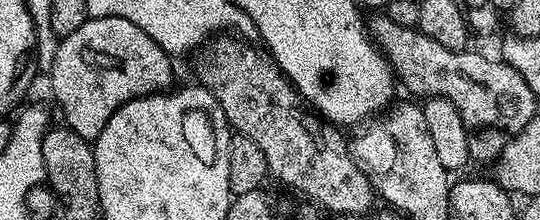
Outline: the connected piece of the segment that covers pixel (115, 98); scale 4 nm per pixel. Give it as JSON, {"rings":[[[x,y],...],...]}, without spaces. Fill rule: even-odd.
{"rings":[[[89,18],[78,28],[78,32],[70,32],[70,36],[59,39],[56,55],[50,67],[52,73],[52,94],[60,105],[60,114],[63,125],[69,126],[78,136],[95,140],[106,128],[110,116],[122,104],[147,94],[164,92],[173,85],[172,82],[173,59],[138,24],[130,24],[130,20],[121,18]]]}

